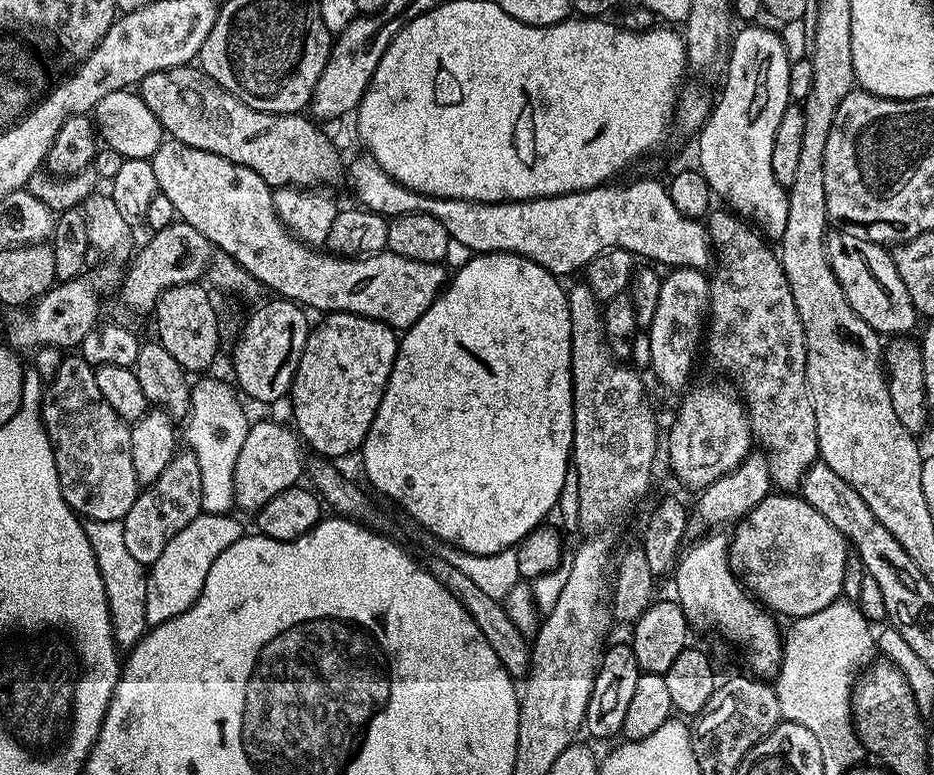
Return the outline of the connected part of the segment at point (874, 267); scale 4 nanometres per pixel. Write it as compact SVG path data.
M829 231L826 250L828 261L834 270L834 278L838 278L838 286L842 286L842 294L846 294L846 302L878 334L888 338L900 338L915 326L918 313L914 302L910 302L910 293L906 290L906 282L898 275L898 266L894 266L892 253L883 244L875 244L865 238L859 231Z

